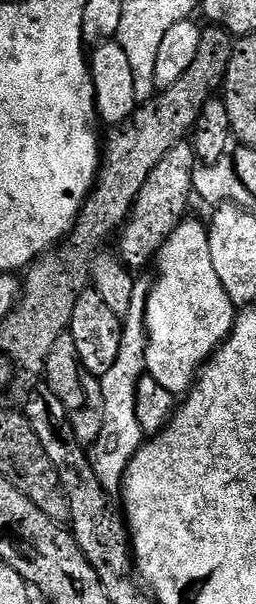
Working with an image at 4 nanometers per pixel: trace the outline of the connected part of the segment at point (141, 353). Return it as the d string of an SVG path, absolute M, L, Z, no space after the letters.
M136 299L132 303L130 313L124 319L122 326L119 355L108 373L100 379L102 385L100 407L104 411L104 427L100 427L100 435L93 443L89 458L97 479L110 495L121 494L130 460L144 443L142 428L140 423L136 423L136 383L146 373L145 311L145 300Z

